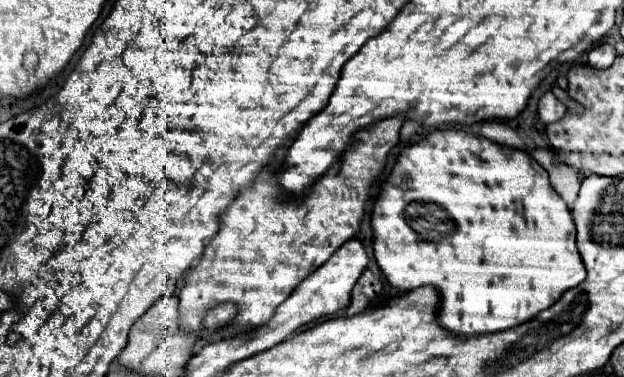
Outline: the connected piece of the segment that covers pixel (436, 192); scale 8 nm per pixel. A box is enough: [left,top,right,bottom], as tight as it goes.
[371,129,587,337]

